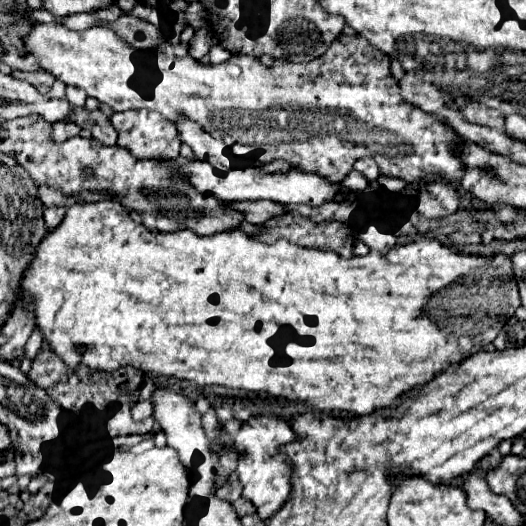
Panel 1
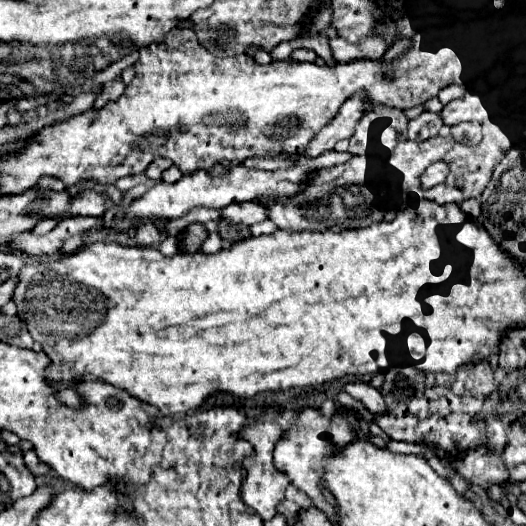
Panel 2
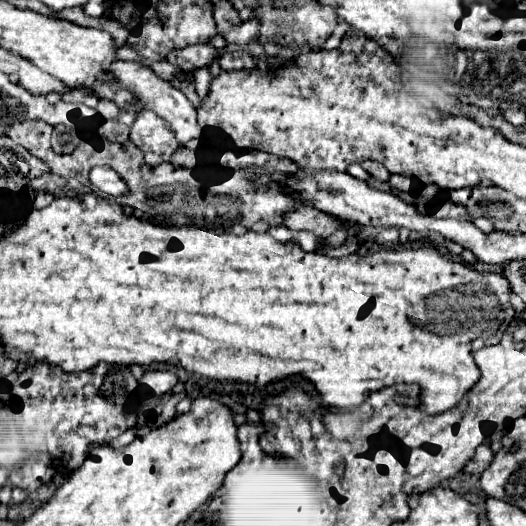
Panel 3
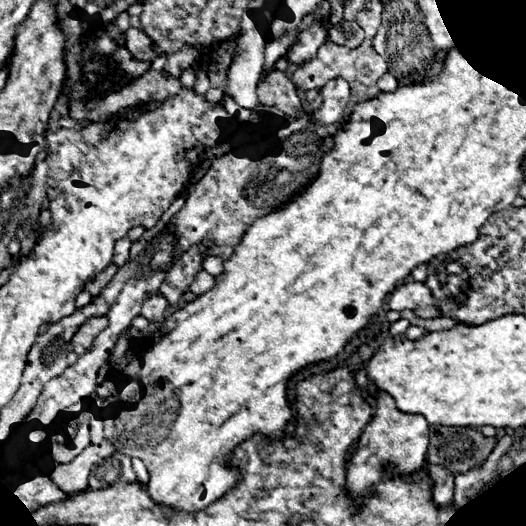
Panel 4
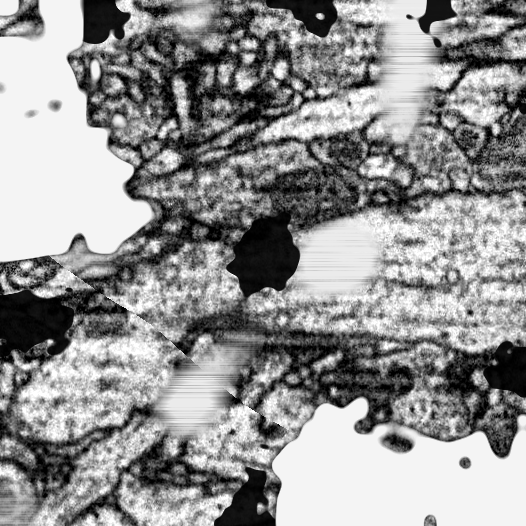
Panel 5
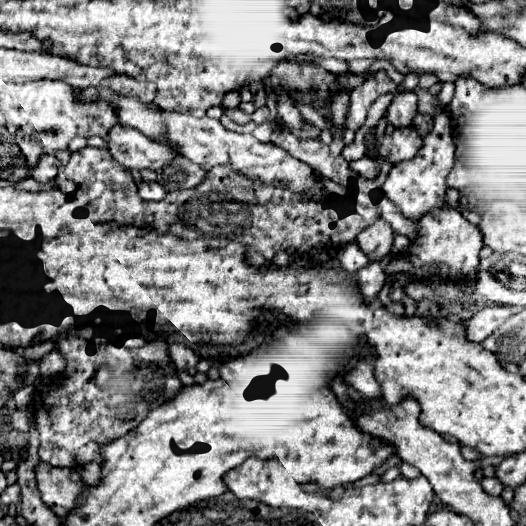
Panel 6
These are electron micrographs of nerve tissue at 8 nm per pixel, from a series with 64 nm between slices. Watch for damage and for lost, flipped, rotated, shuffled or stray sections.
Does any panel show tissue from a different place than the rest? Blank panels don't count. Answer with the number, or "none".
none

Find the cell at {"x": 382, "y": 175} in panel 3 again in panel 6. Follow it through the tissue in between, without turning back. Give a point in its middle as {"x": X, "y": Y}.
{"x": 365, "y": 168}

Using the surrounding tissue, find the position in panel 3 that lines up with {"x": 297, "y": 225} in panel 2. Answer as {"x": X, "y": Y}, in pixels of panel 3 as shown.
{"x": 238, "y": 229}

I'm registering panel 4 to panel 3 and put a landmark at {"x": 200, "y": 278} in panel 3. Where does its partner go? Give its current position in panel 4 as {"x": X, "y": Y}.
{"x": 316, "y": 245}

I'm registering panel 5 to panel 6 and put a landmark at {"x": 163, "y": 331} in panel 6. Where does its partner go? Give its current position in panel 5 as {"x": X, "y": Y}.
{"x": 341, "y": 335}

